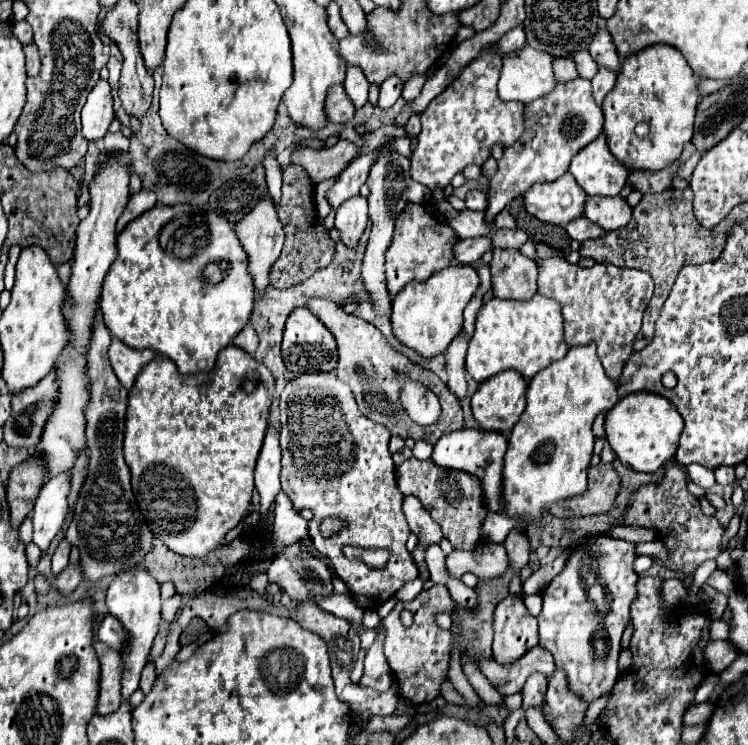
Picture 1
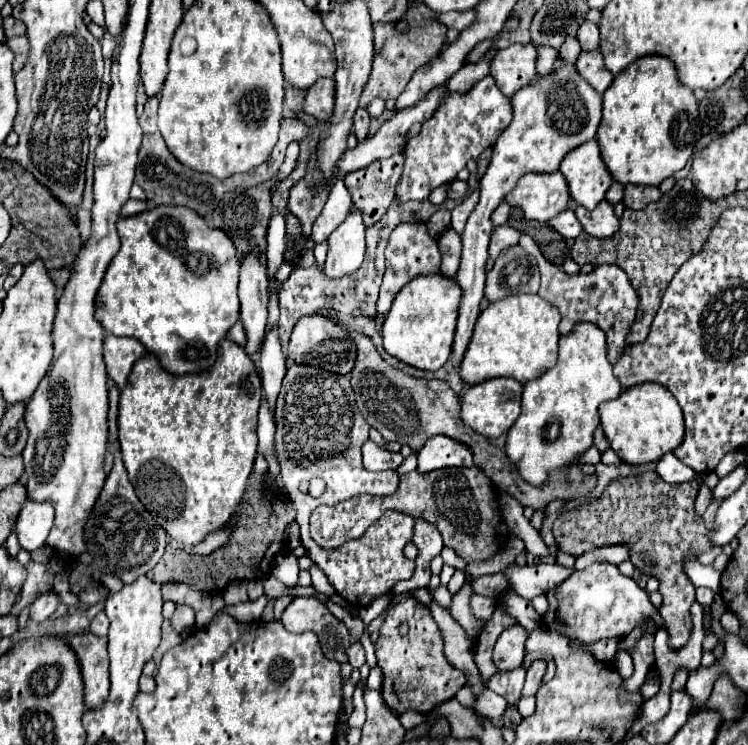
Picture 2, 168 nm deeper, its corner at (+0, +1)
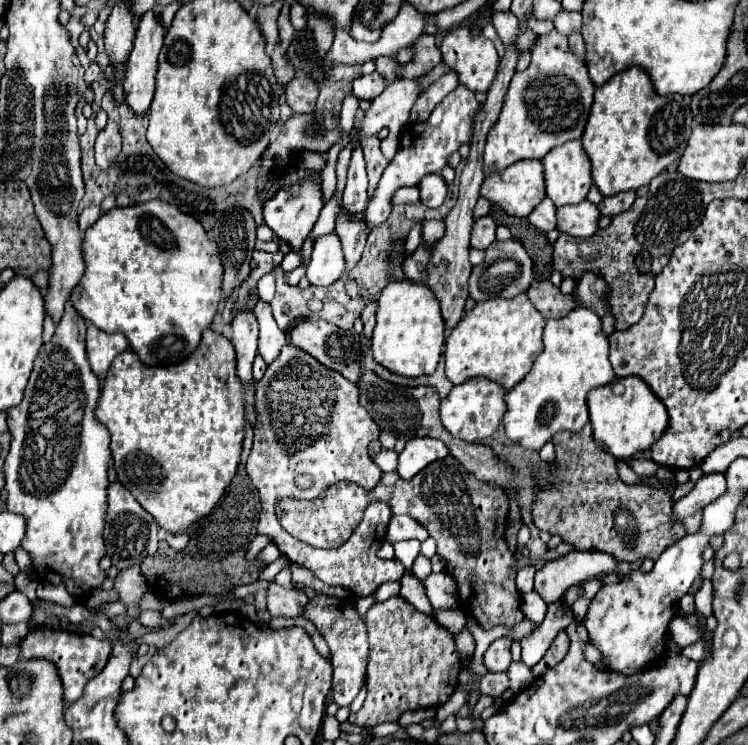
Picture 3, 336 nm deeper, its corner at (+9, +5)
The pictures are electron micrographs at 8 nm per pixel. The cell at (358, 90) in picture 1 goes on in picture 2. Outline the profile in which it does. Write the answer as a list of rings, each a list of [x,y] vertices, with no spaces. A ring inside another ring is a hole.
[[[358,109],[354,117],[354,135],[362,143],[370,133],[370,115],[366,109]]]

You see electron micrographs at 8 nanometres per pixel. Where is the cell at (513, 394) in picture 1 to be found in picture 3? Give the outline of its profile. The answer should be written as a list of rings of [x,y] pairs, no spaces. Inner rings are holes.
[[[483,377],[469,379],[461,385],[455,385],[451,393],[445,399],[441,399],[441,421],[453,437],[459,437],[469,443],[481,441],[491,433],[495,433],[495,429],[499,427],[507,411],[503,397],[505,397],[505,389],[499,383],[493,383],[491,379],[483,379]]]

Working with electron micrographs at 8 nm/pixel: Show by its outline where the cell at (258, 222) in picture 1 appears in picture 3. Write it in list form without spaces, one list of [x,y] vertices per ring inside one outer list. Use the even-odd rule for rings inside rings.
[[[241,309],[233,317],[233,335],[231,343],[237,351],[237,375],[243,383],[247,383],[251,375],[251,365],[257,355],[257,321],[253,311]]]

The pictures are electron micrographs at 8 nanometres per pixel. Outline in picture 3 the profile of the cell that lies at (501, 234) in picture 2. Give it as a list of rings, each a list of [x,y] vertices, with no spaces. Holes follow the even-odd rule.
[[[491,217],[475,219],[475,229],[471,231],[471,247],[487,249],[495,241],[495,221]]]

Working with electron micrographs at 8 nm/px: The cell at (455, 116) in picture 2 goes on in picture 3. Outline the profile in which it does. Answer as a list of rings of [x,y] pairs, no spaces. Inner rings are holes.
[[[459,85],[455,91],[451,91],[429,115],[427,121],[423,123],[409,123],[403,133],[401,133],[401,143],[397,149],[395,159],[387,165],[387,169],[383,171],[383,177],[379,181],[379,187],[375,191],[375,195],[371,197],[371,201],[367,203],[367,211],[365,211],[365,221],[367,227],[373,229],[377,225],[381,225],[393,207],[393,195],[399,187],[405,185],[419,185],[419,181],[425,175],[431,173],[441,173],[443,167],[447,167],[447,157],[455,151],[459,151],[459,147],[463,143],[469,143],[473,137],[473,121],[475,121],[475,113],[479,113],[481,103],[475,99],[475,93],[471,89],[467,89],[465,85]]]

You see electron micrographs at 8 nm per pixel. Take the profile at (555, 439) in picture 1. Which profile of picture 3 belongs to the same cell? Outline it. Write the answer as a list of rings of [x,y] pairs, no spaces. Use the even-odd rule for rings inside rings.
[[[573,309],[563,319],[549,319],[545,333],[543,333],[543,353],[535,359],[533,369],[525,375],[521,383],[517,383],[513,389],[507,391],[505,403],[507,403],[507,413],[503,417],[505,433],[507,437],[521,445],[523,449],[533,449],[539,451],[557,431],[579,431],[585,427],[589,421],[589,409],[587,409],[587,393],[591,389],[603,387],[613,381],[613,369],[607,359],[609,355],[609,343],[607,335],[601,331],[601,319],[589,311],[589,309]]]

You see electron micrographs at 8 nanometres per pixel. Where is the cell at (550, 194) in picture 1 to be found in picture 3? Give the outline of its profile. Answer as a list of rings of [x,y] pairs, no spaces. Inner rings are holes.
[[[519,161],[489,175],[481,185],[481,195],[509,215],[529,217],[547,197],[541,161]]]

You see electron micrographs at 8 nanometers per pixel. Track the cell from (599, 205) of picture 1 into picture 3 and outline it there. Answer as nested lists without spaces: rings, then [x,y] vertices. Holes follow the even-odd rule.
[[[591,201],[579,205],[565,205],[557,209],[557,229],[573,237],[591,237],[599,225],[599,209]]]

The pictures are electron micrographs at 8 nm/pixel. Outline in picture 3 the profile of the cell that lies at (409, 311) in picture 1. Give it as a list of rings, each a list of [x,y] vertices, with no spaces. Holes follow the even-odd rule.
[[[393,281],[379,295],[377,325],[371,339],[371,351],[377,363],[405,377],[431,375],[441,359],[445,345],[445,325],[439,313],[439,301],[427,285],[413,281]]]

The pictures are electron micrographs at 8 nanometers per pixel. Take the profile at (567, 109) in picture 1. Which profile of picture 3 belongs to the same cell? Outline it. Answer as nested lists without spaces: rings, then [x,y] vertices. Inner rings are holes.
[[[553,29],[537,39],[531,47],[531,55],[531,65],[513,75],[509,91],[503,99],[501,115],[487,135],[483,175],[503,171],[523,159],[541,161],[553,147],[581,139],[585,131],[595,87],[589,79],[585,63],[569,51],[567,37]]]

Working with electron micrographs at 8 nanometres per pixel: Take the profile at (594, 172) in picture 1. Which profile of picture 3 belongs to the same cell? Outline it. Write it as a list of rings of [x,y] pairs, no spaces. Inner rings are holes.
[[[569,141],[551,149],[541,163],[545,167],[547,197],[557,207],[581,203],[587,197],[593,177],[581,141]]]

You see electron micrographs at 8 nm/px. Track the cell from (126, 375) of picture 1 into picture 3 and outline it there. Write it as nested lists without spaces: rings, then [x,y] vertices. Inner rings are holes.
[[[95,325],[87,327],[87,357],[89,357],[93,373],[99,379],[103,379],[107,375],[111,361],[125,349],[129,349],[129,341],[125,335],[121,335],[121,333],[109,335],[109,333],[97,329]]]

